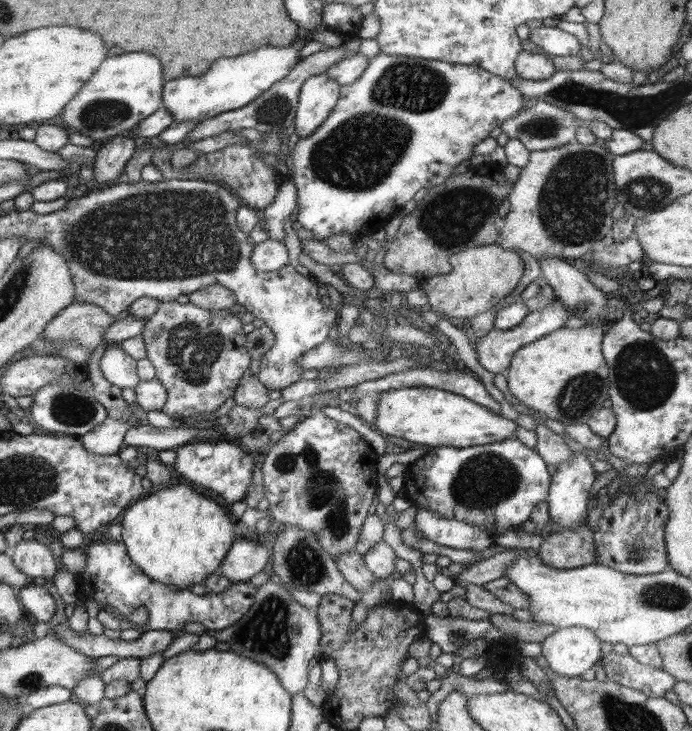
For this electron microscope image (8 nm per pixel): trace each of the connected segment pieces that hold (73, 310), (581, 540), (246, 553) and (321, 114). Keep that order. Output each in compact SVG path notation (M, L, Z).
M72 303L47 324L42 336L47 340L75 340L95 349L114 317L94 304Z
M588 525L547 536L537 551L546 564L559 569L580 568L597 558L594 533Z
M246 539L238 540L232 544L231 551L221 564L221 574L235 583L249 581L252 576L256 576L268 566L271 557L271 552L266 546Z
M326 72L315 74L304 81L293 122L299 138L312 136L324 124L338 102L341 88Z

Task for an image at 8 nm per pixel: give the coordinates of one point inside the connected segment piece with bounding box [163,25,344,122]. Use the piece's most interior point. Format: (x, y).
(235, 82)

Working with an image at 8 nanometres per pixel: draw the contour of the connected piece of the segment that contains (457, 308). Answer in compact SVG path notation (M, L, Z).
M499 244L468 248L453 254L450 258L450 263L452 272L433 276L419 285L419 288L424 290L426 296L428 296L429 304L427 308L448 319L473 319L475 316L483 314L483 312L488 312L518 286L520 278L524 274L524 261L522 261L520 255L511 250L504 250Z

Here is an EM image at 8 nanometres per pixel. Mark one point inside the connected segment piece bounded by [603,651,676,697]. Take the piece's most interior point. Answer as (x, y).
(624, 669)

